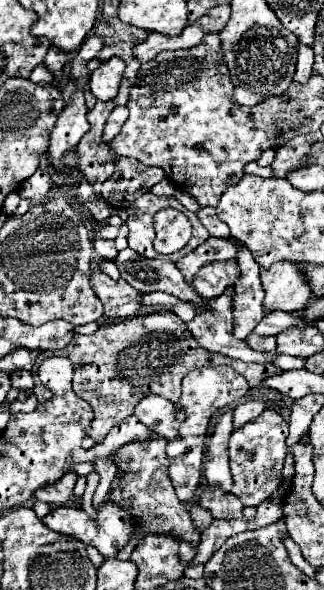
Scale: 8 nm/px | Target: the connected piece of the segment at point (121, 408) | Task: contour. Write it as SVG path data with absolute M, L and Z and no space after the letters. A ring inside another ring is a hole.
M172 311L134 315L112 325L102 325L94 335L74 335L72 341L80 341L80 363L86 363L86 367L74 367L72 387L94 411L90 437L96 443L102 443L118 421L132 415L136 403L146 395L162 395L170 401L178 401L180 383L184 375L194 369L228 365L244 375L250 387L258 387L268 375L280 371L270 363L244 363L206 351L190 335L186 323Z

